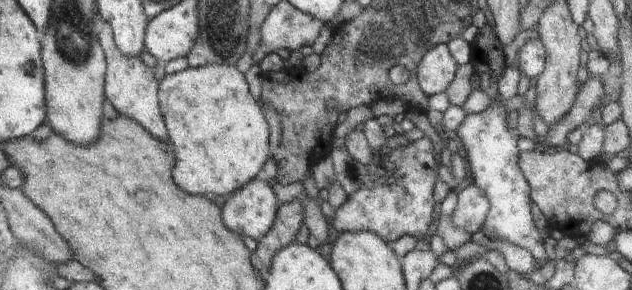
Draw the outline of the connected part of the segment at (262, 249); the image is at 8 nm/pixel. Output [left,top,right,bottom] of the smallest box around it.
[252,198,305,274]

